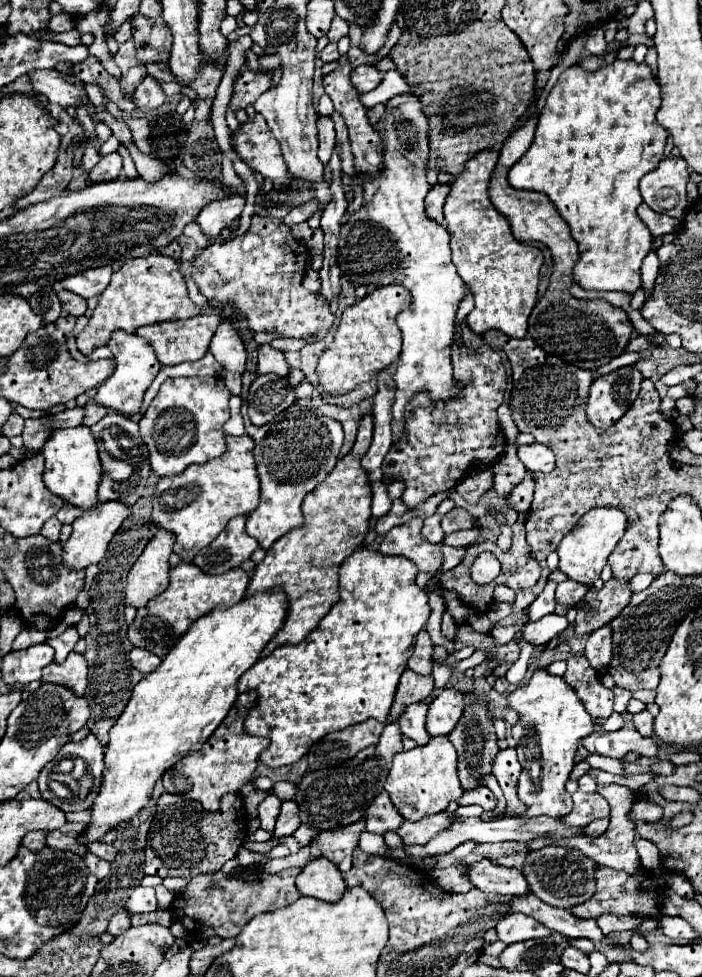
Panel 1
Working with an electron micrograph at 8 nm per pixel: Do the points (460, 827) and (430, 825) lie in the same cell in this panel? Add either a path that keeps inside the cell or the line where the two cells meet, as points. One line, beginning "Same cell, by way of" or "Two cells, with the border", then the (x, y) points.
Two cells, with the border (396, 832), (401, 837), (401, 840), (403, 840), (403, 844), (407, 846), (424, 846), (439, 832), (449, 828), (453, 819)

